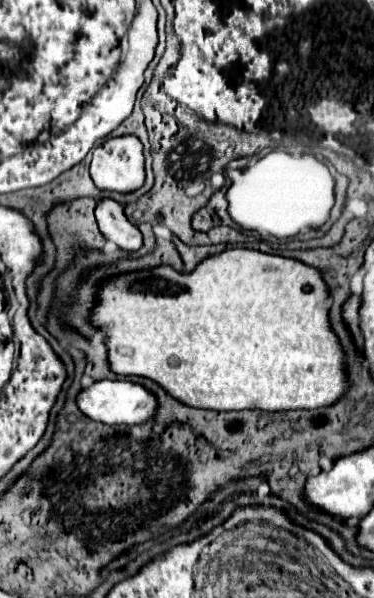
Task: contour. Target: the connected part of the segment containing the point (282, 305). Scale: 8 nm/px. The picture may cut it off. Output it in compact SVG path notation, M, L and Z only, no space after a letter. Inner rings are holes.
M231 248L223 250L215 256L205 258L193 272L179 272L167 264L161 264L157 268L147 268L139 272L125 272L117 276L109 276L101 280L95 294L95 306L89 314L89 322L105 334L105 346L107 346L107 362L109 370L119 376L139 376L149 378L157 382L169 396L179 400L185 406L203 408L203 410L219 410L227 412L227 406L271 406L275 410L265 412L279 412L279 410L311 410L321 406L331 406L337 402L347 390L349 380L343 370L343 350L337 342L337 336L331 332L329 326L329 310L323 306L327 300L329 290L323 282L319 270L291 258L283 256L271 256L249 248ZM131 292L137 292L137 298L131 300Z

